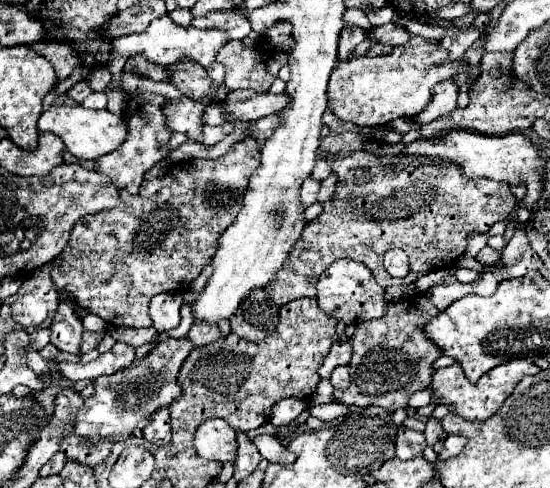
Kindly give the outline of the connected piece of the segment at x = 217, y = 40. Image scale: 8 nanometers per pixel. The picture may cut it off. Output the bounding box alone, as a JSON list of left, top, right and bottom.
[111,16,229,84]

